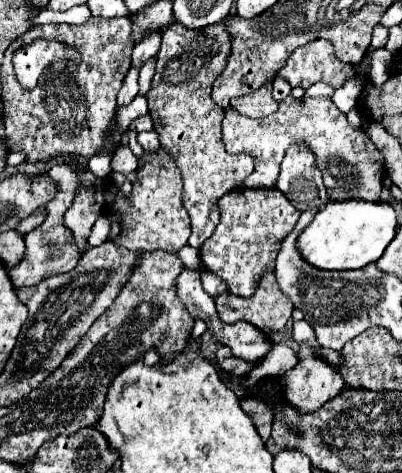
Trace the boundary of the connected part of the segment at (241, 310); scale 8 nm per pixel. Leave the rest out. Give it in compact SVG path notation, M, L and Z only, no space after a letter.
M266 273L256 289L256 293L250 297L250 299L244 299L244 297L236 297L232 293L220 293L220 297L216 297L216 309L220 313L220 319L226 321L226 323L234 323L234 321L248 321L252 323L254 327L258 327L268 339L282 331L286 321L290 319L292 315L292 301L288 301L288 297L284 297L284 293L278 289L278 283L274 279L274 273Z

